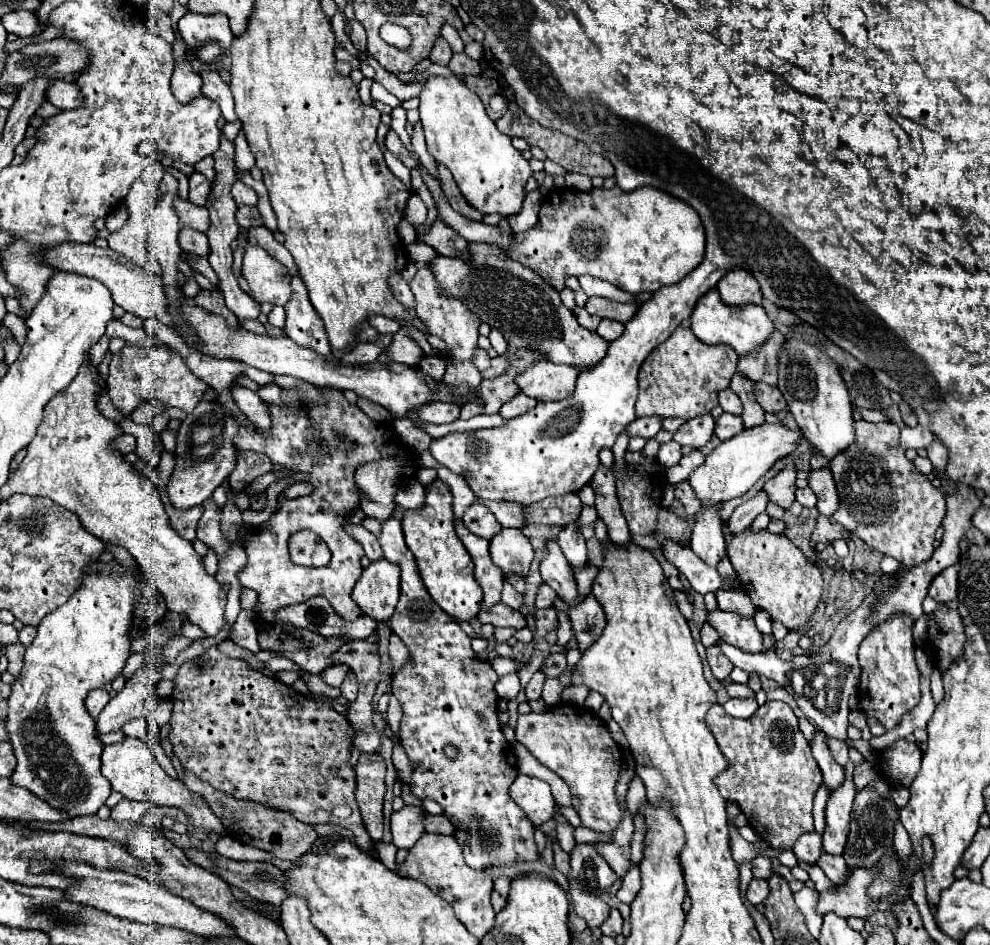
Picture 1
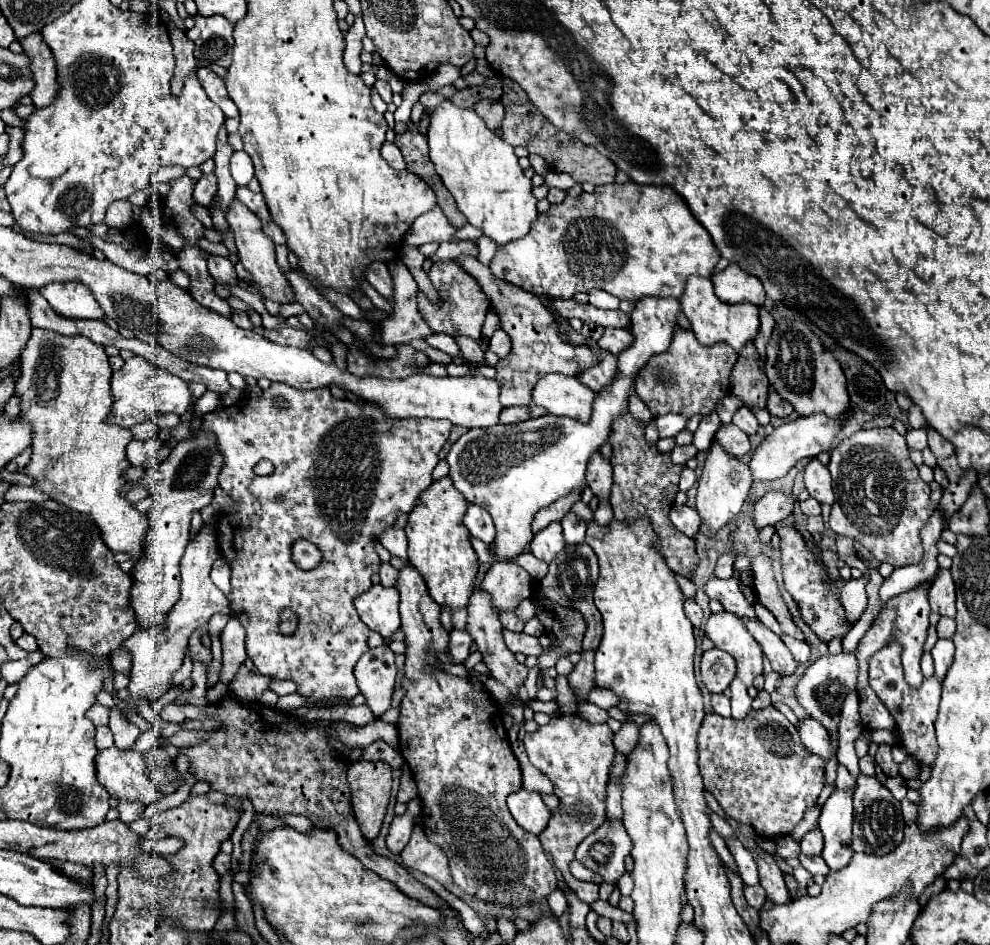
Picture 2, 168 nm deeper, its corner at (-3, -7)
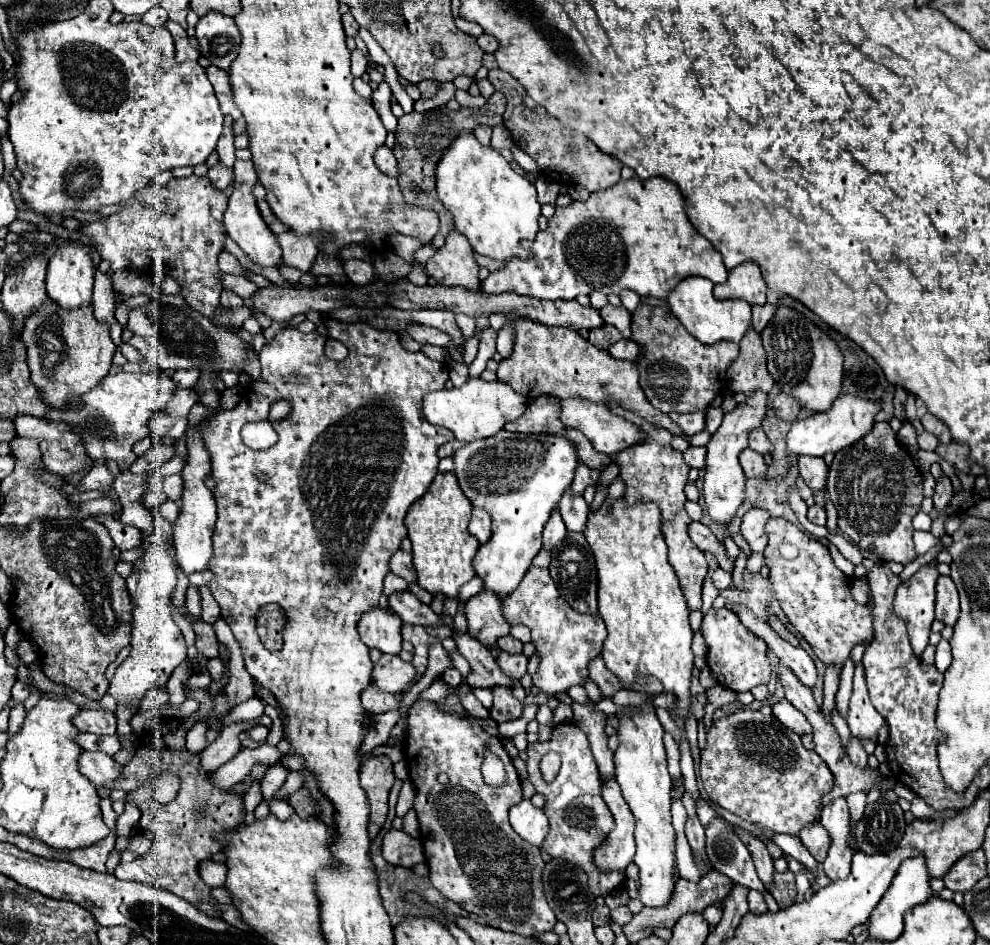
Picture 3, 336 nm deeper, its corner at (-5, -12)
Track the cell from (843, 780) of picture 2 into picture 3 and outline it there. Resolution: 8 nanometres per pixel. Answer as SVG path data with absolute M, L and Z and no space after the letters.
M852 792L850 796L846 796L848 800L848 808L850 808L850 816L852 816L852 826L862 818L864 808L866 808L866 792Z

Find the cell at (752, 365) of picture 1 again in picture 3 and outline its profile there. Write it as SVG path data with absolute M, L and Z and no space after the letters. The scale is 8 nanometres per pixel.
M764 304L762 308L752 308L752 328L756 332L762 332L766 328L768 320L774 316L774 312L776 312L776 306L772 306L772 304Z

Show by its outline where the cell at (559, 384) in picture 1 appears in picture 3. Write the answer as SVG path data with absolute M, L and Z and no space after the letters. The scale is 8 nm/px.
M580 396L560 400L560 422L564 424L564 428L580 430L598 452L604 452L608 456L614 456L616 452L638 440L638 428L634 428L634 424L628 424L628 420L610 414L610 410L602 402L590 402Z

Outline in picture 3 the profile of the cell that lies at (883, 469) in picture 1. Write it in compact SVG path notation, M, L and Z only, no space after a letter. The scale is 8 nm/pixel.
M876 422L858 444L836 452L828 474L828 492L838 510L840 532L860 550L876 554L882 562L900 562L904 566L916 558L912 516L918 514L924 500L922 476L918 476L912 456L900 446L888 422Z

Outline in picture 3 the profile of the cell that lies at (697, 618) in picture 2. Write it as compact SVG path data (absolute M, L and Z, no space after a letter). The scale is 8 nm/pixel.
M696 630L692 639L692 651L696 656L706 656L706 652L708 652L708 646L706 646L706 640L704 640L704 636L702 636L702 632L700 630Z

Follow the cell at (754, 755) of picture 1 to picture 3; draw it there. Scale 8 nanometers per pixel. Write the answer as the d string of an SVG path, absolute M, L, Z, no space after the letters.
M750 708L714 720L706 732L706 746L700 754L700 780L708 798L742 820L772 832L798 836L806 824L814 822L822 796L834 786L834 774L826 762L814 750L806 750L798 734L790 732L790 728L780 724L774 716L764 716Z

